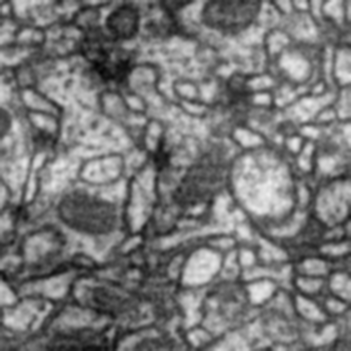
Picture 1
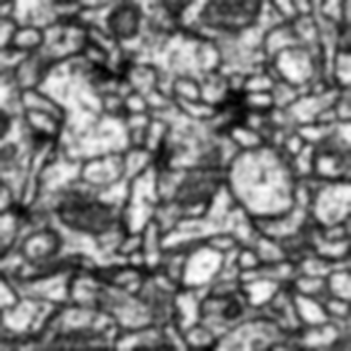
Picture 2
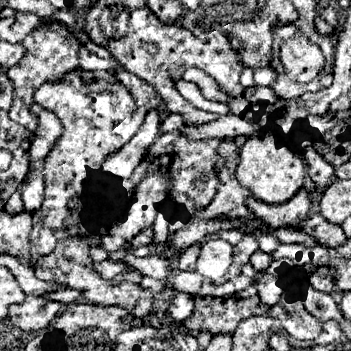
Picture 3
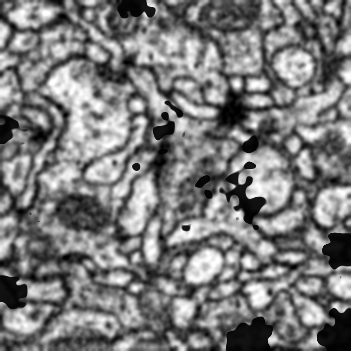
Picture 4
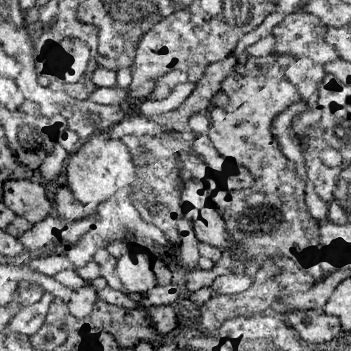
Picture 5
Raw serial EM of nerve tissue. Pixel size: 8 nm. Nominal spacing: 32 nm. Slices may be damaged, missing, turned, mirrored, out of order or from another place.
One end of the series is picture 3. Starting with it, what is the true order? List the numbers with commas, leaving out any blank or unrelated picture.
3, 5, 4, 2, 1

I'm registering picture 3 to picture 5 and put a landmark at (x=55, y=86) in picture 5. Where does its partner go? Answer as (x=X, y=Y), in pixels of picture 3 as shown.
(x=314, y=85)

